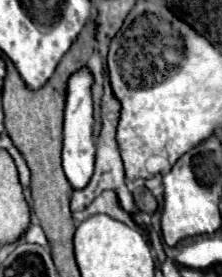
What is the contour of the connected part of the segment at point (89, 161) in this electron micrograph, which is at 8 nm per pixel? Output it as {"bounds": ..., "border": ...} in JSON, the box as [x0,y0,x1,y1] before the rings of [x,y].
{"bounds":[62,66,95,188],"border":[[[87,66],[75,70],[67,80],[67,98],[65,98],[65,132],[63,132],[62,168],[73,188],[83,188],[91,180],[93,162],[95,162],[95,140],[93,140],[93,84],[95,76]]]}

